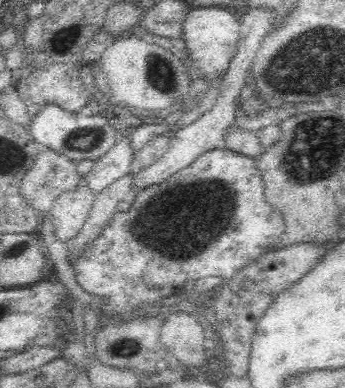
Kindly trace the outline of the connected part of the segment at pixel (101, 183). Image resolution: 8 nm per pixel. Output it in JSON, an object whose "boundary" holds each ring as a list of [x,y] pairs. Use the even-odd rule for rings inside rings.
{"boundary":[[[127,136],[118,137],[117,144],[94,162],[86,178],[86,185],[94,193],[102,192],[115,180],[130,173],[134,151]]]}

